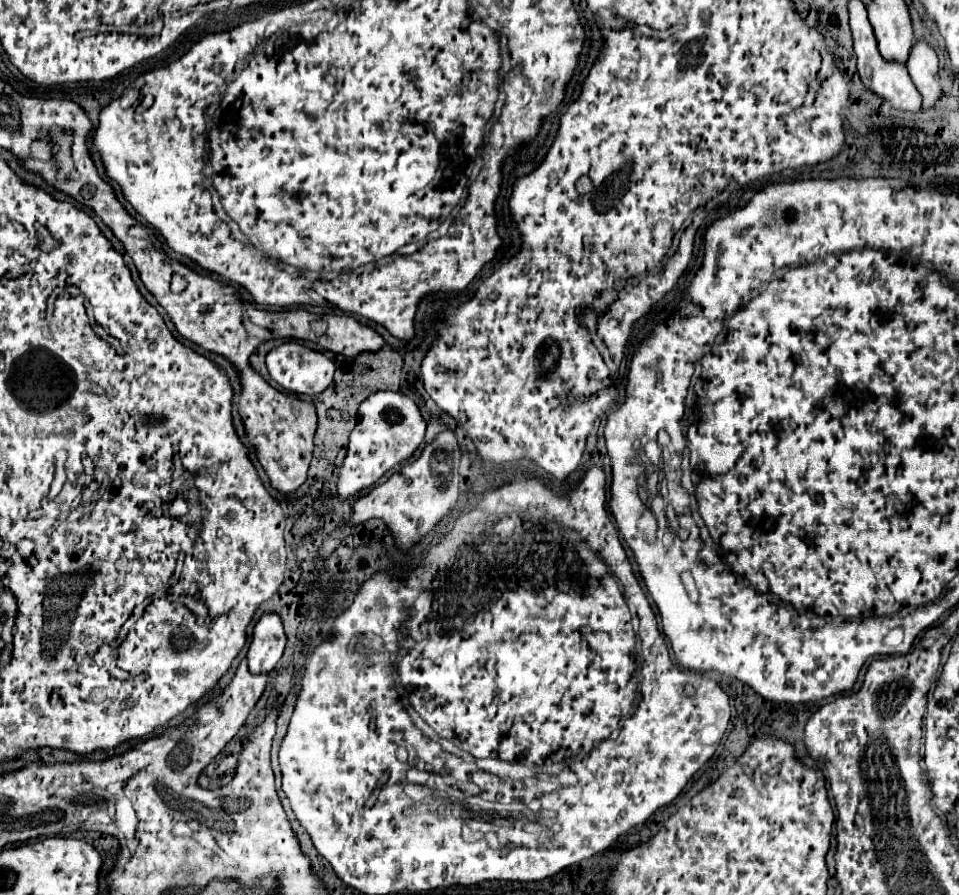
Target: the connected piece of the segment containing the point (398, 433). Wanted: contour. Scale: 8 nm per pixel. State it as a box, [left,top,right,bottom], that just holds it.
[338,393,426,501]

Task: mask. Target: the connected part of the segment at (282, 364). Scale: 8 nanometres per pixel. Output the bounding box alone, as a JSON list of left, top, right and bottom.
[266,341,336,395]

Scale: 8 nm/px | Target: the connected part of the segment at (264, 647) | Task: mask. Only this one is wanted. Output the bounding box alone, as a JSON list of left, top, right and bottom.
[248,613,286,673]

